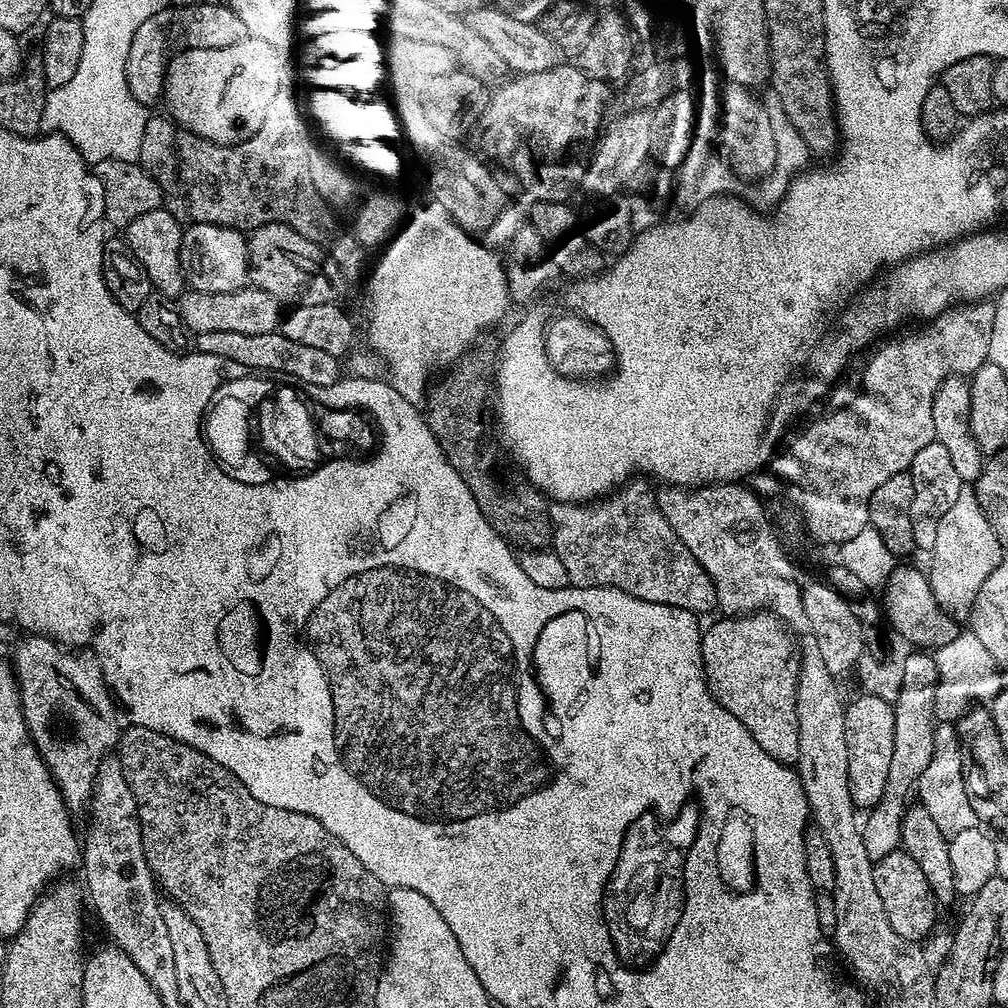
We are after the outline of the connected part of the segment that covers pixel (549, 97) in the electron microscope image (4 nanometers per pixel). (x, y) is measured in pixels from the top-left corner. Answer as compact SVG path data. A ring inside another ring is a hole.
M557 63L550 70L538 70L534 74L520 74L501 83L492 92L486 110L478 118L474 129L475 147L485 161L491 162L497 169L505 168L512 175L512 184L531 202L564 202L569 199L575 188L584 183L585 165L576 160L556 160L571 144L580 144L583 140L595 141L598 136L596 127L612 100L609 81L587 76L575 63ZM540 160L548 160L540 168Z

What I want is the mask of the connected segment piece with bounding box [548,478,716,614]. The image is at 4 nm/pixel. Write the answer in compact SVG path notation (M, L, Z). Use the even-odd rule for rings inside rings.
M633 478L623 488L617 488L611 496L601 499L591 506L577 506L575 504L561 504L559 502L553 503L548 510L550 522L552 523L551 551L556 552L558 558L562 558L562 566L566 566L568 582L573 588L617 588L639 600L654 602L662 606L674 606L687 612L703 614L703 612L713 611L716 608L714 582L706 574L706 570L702 570L698 558L694 558L694 554L690 554L690 550L686 550L686 546L682 546L682 538L678 538L678 534L674 534L674 530L670 530L670 522L666 522L666 518L656 501L656 492L647 483L651 484L647 479Z

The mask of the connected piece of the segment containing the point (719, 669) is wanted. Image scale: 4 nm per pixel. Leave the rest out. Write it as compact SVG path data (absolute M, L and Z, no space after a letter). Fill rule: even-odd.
M752 612L748 616L720 618L717 624L703 629L700 653L708 689L723 708L730 710L746 730L774 758L782 764L795 765L798 758L798 714L796 713L796 679L800 673L798 645L791 632L773 612Z

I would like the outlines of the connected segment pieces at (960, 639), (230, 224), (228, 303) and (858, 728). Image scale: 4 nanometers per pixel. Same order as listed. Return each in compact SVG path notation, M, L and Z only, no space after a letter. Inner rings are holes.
M970 630L961 631L952 642L935 649L937 666L936 708L937 721L955 722L964 717L969 708L990 702L1000 693L1002 675L994 658Z
M282 90L275 96L258 134L254 134L249 140L243 140L241 144L215 144L186 130L167 115L149 115L146 134L142 134L138 163L152 175L154 182L158 182L163 207L174 214L181 225L213 224L237 230L255 230L263 224L285 224L302 234L302 238L325 249L342 270L345 281L352 282L364 272L366 248L351 231L343 232L340 229L340 224L332 213L333 205L324 199L323 191L314 188L314 181L310 176L313 143L314 136L301 105L300 108L296 105L295 98L288 90Z
M245 286L233 292L210 294L209 292L184 291L178 298L182 322L194 334L210 334L210 330L234 330L234 334L270 334L279 329L282 305L266 290Z
M865 694L858 695L857 700L849 699L844 709L846 722L846 754L848 755L848 785L852 803L860 810L871 810L882 798L886 789L887 775L890 774L890 758L893 757L895 736L895 710L891 703L882 698Z

